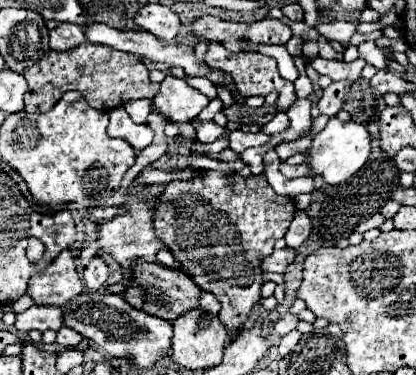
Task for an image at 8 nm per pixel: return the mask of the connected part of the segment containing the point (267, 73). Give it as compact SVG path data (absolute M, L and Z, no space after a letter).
M209 43L207 53L205 53L205 63L209 67L215 67L215 69L221 69L221 71L229 73L235 79L235 83L237 83L237 87L239 87L239 91L243 95L269 95L271 91L279 91L279 111L287 111L293 105L293 101L295 101L293 83L281 79L281 75L277 71L277 61L273 57L261 55L257 51L235 55L231 51L227 51L219 43Z

